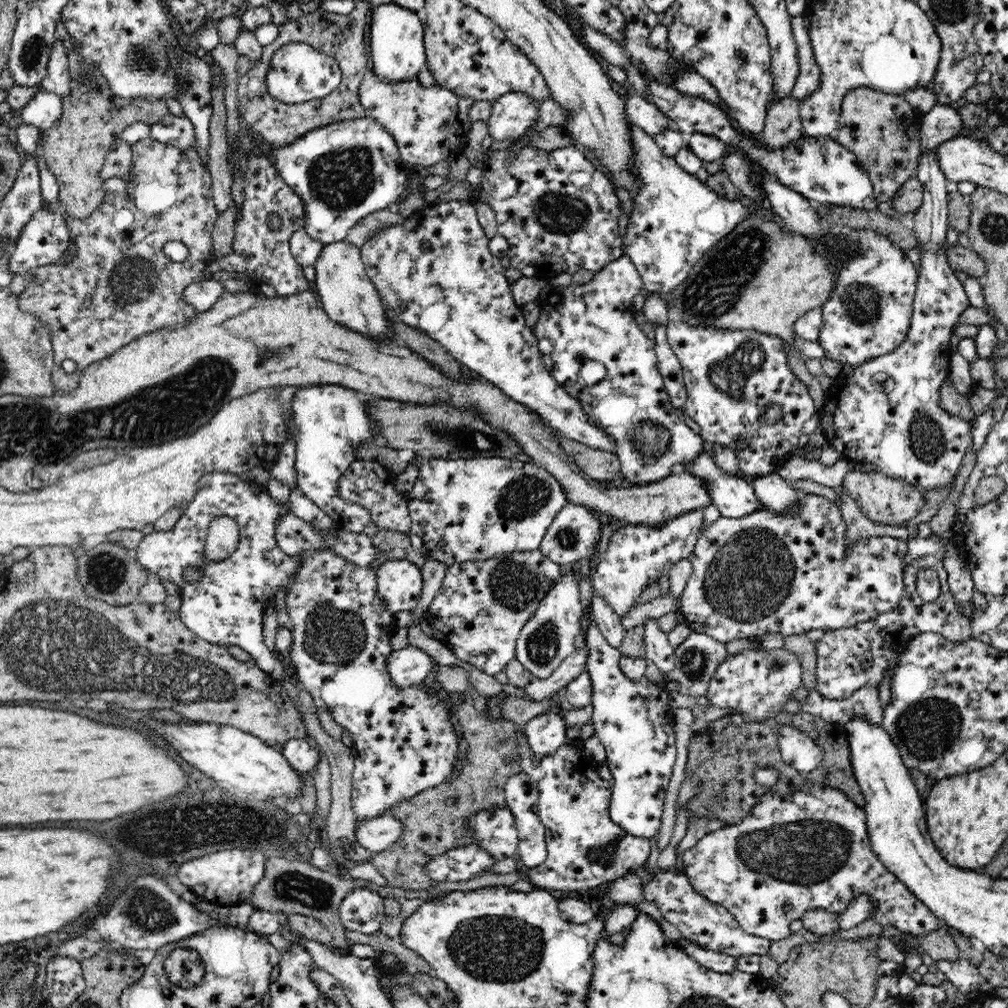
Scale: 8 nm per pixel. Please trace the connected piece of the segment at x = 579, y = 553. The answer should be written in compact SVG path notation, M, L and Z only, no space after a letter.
M566 503L548 527L539 546L540 552L552 562L563 564L565 567L578 560L590 562L600 540L600 526L596 513L590 512L580 504Z

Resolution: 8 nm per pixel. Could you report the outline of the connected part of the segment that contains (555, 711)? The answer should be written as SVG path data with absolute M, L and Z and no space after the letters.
M551 703L551 711L534 717L524 725L525 737L536 758L554 754L568 738L568 727L559 715L563 709Z

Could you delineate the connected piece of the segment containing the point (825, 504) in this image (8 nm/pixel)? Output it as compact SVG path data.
M810 494L802 495L799 508L794 512L756 511L735 519L721 516L706 528L695 544L693 553L690 556L690 561L692 561L692 576L687 580L687 584L682 592L679 614L691 628L692 632L707 634L707 636L718 640L718 642L724 645L732 642L732 640L754 640L757 637L762 638L766 636L768 631L783 634L786 638L788 636L794 636L794 634L805 635L810 630L816 630L816 628L828 632L874 620L874 617L879 614L896 608L904 594L903 560L906 556L907 541L892 538L891 536L872 536L872 538L864 538L864 540L856 542L854 546L847 548L845 536L846 523L844 522L840 508L823 497Z

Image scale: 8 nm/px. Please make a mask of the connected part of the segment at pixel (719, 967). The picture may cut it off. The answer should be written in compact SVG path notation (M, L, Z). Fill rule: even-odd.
M684 937L678 939L675 945L675 951L689 954L698 961L698 964L709 968L710 971L732 973L737 970L736 957L702 948Z

